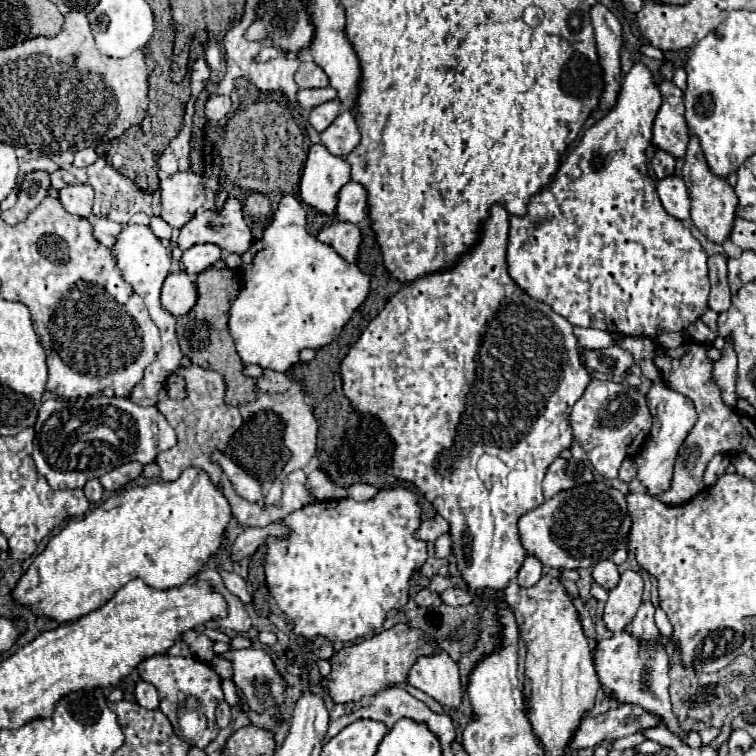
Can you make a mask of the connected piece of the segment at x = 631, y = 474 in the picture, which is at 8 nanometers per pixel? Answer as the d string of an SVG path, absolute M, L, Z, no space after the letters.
M625 458L625 462L621 464L621 470L619 470L619 480L623 480L625 484L629 484L637 474L637 464L633 458Z

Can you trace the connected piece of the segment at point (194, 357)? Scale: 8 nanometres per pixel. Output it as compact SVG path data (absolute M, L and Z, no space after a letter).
M207 268L203 270L197 280L197 304L185 314L177 318L177 340L181 346L181 352L191 358L193 364L201 368L215 370L223 376L227 388L225 388L225 402L229 406L243 406L255 400L255 380L249 376L243 376L243 362L235 350L235 342L227 330L227 310L231 306L231 298L239 292L239 284L229 268Z

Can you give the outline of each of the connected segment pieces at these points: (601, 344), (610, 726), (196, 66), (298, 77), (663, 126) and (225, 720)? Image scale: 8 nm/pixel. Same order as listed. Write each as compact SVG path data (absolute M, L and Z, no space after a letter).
M575 328L579 346L583 348L609 348L613 346L613 336L605 330L595 330L595 328Z
M619 704L617 708L593 718L585 716L579 730L575 732L571 740L571 748L593 748L605 740L617 740L635 732L641 732L645 728L655 728L661 722L659 716L655 716L649 710L643 710L635 704Z
M197 58L191 66L191 80L207 80L209 78L209 66L205 62L205 58Z
M305 60L299 64L299 68L295 72L295 82L299 88L325 88L325 86L329 86L327 74L313 60Z
M665 62L659 68L663 82L659 84L663 104L657 112L655 124L653 124L653 144L661 150L669 152L675 158L683 158L687 142L689 142L689 130L683 118L683 92L673 84L673 64Z
M221 702L221 704L217 706L215 718L217 718L217 726L219 726L219 728L225 728L225 726L231 722L231 708L229 708L227 702Z

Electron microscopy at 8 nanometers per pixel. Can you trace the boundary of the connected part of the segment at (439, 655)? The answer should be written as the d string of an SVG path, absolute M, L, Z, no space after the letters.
M435 650L433 656L419 656L409 670L407 682L427 696L435 698L445 708L459 706L463 698L459 668L445 650Z

